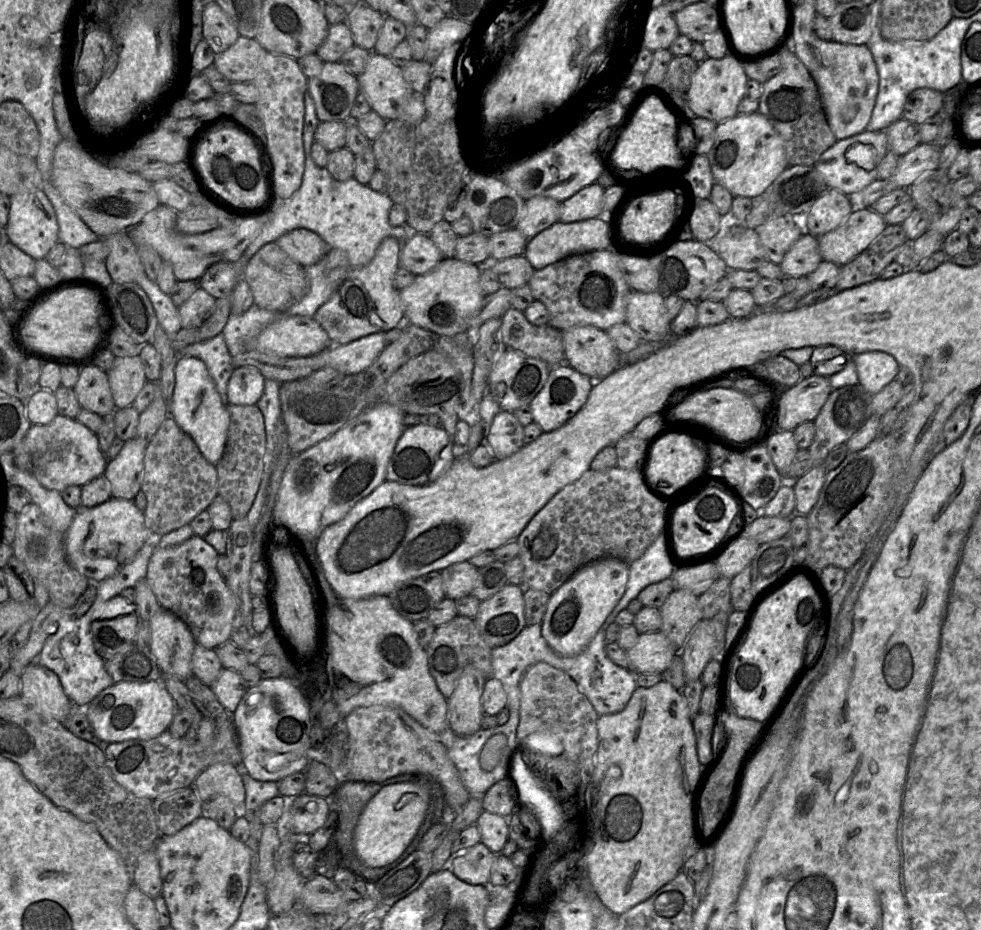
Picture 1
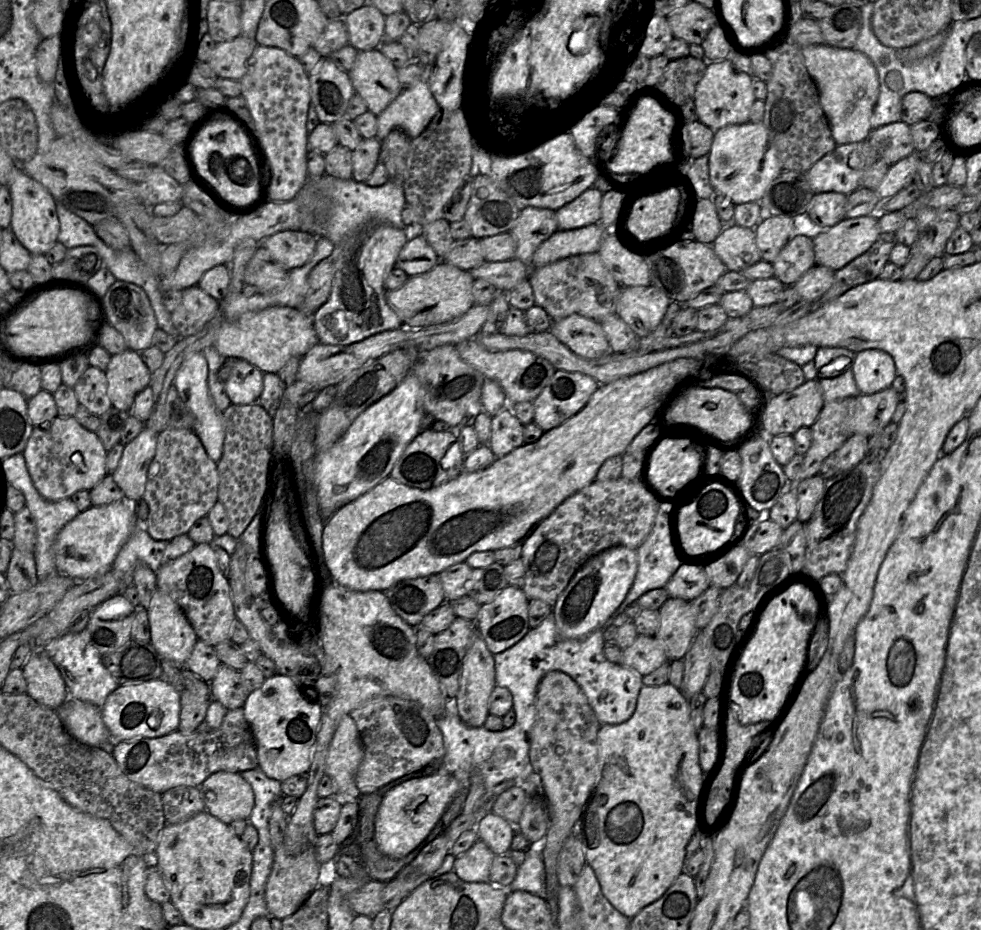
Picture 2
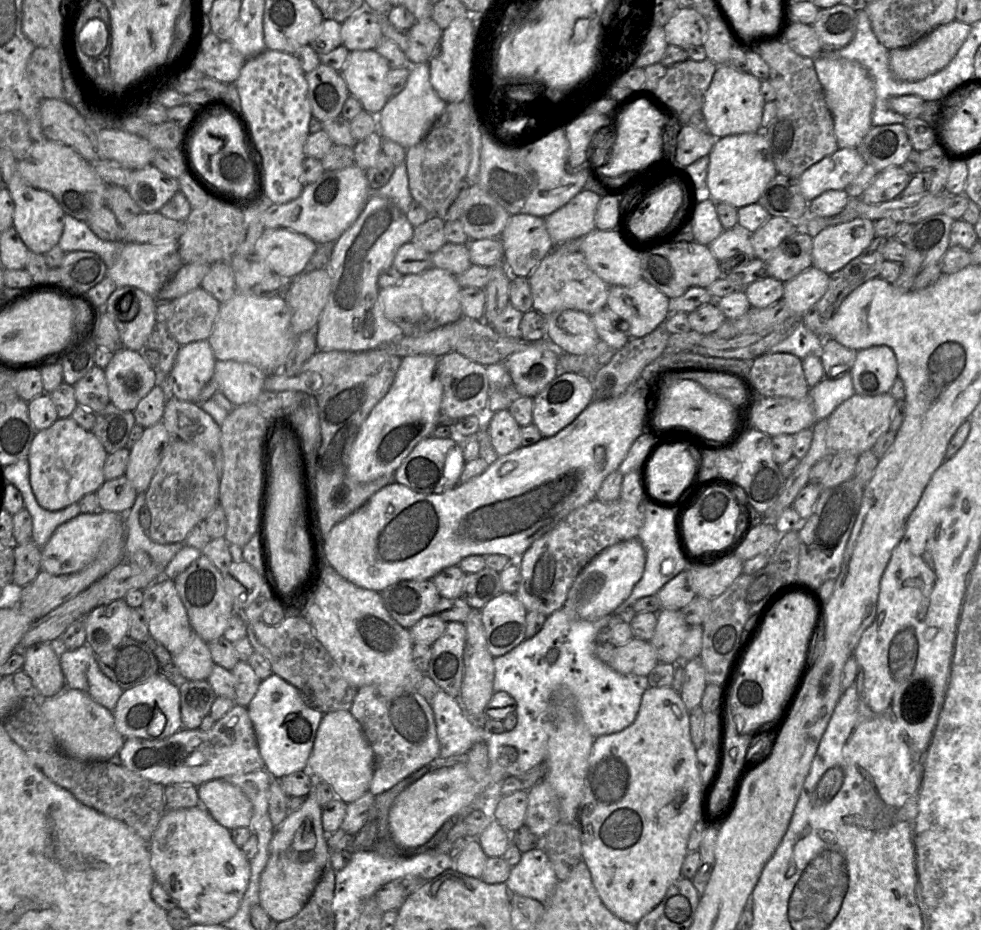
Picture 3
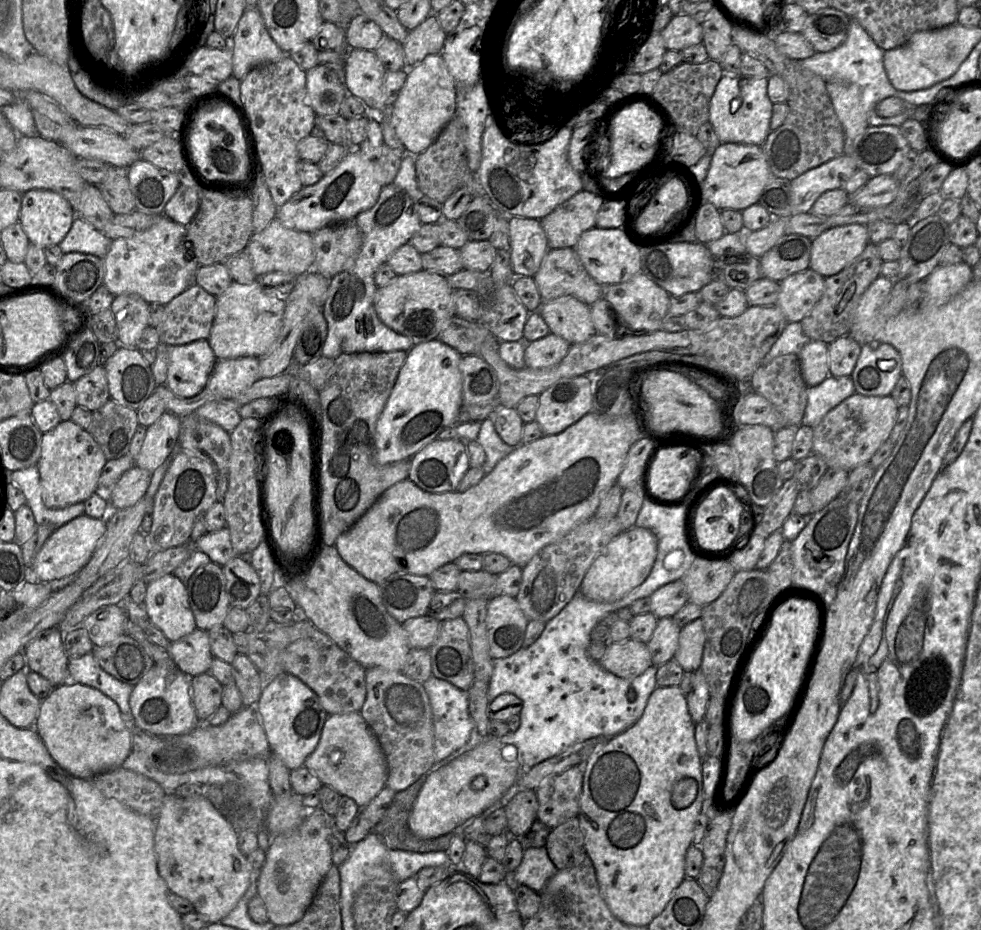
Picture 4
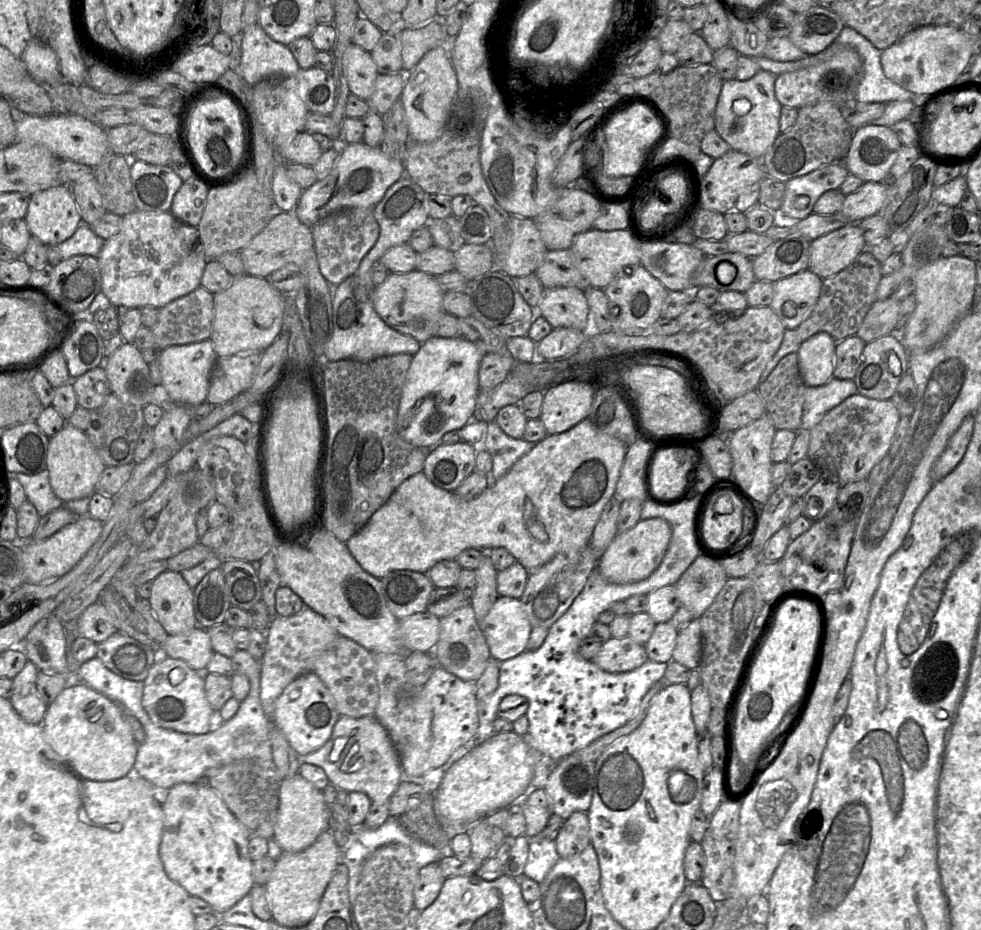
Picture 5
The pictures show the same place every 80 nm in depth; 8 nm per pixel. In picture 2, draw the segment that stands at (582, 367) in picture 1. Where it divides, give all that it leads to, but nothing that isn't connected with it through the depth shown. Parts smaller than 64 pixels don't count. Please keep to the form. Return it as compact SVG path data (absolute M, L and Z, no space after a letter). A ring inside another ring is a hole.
M572 314L552 321L549 330L575 355L585 359L597 359L609 352L609 344L598 321Z

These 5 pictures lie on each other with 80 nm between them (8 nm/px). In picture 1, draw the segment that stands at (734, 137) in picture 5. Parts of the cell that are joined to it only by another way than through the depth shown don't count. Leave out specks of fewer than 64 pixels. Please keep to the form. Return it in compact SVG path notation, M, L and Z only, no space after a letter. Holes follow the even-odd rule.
M729 55L721 59L705 58L699 63L686 92L690 114L710 119L716 124L733 118L737 115L740 101L746 96L747 80L743 65Z

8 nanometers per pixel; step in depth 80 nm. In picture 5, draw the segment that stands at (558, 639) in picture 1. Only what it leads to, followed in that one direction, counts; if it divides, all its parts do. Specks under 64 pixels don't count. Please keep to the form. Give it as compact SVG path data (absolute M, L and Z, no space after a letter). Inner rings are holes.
M662 518L640 520L634 527L616 535L604 553L598 558L597 569L612 583L631 583L648 578L660 565L668 549L672 530Z

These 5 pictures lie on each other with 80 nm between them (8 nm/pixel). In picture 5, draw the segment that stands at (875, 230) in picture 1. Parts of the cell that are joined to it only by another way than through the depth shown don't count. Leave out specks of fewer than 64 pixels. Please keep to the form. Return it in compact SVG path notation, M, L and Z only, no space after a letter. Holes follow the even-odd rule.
M848 224L810 242L808 269L821 279L832 277L851 265L866 248L859 225Z

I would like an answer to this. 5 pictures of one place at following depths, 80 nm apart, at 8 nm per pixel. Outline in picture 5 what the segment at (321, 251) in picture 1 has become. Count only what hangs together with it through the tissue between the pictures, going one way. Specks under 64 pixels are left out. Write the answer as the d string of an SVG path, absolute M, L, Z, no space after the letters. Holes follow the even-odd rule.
M281 212L273 217L267 226L240 252L245 267L245 274L260 278L268 278L276 270L291 263L304 267L309 258L315 255L312 227L304 225L293 212Z

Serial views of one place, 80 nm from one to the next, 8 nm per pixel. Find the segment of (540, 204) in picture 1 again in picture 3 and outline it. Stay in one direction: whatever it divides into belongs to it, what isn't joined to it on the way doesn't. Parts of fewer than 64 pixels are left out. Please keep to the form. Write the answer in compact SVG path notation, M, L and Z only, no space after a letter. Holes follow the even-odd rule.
M530 214L510 215L499 238L504 246L504 264L511 276L529 277L554 249L545 219Z

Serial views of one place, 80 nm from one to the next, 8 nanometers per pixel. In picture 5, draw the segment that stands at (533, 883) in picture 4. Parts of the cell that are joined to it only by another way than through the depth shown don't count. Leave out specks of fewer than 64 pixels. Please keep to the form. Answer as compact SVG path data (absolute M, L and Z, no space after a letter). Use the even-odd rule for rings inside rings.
M530 839L523 875L541 884L559 859L554 841Z

